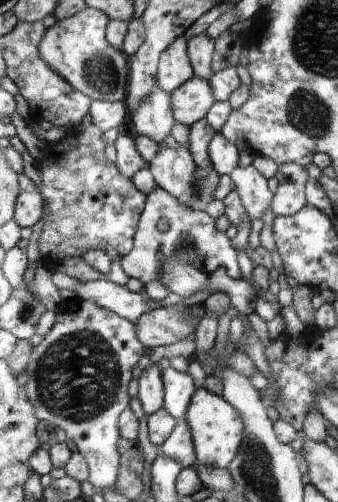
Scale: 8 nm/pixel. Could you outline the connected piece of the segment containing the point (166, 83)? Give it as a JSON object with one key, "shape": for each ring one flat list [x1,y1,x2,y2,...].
{"shape":[[180,37,159,57,158,87,171,94,182,88,194,76,194,67,187,53,187,41]]}

